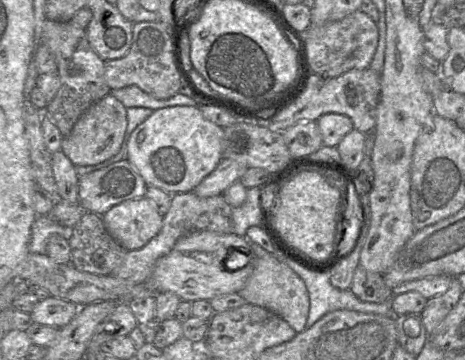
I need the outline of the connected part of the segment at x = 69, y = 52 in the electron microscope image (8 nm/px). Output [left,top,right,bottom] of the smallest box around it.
[41,19,110,137]

